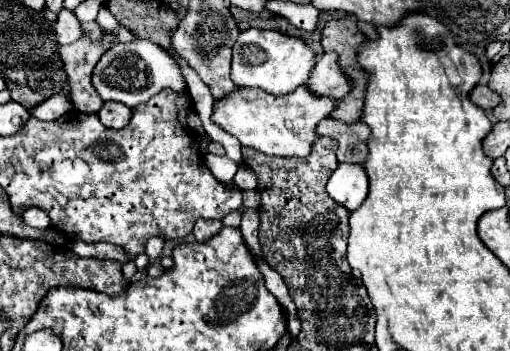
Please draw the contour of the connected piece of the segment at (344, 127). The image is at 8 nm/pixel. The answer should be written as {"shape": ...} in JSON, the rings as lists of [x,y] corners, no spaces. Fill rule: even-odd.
{"shape":[[[324,120],[318,126],[320,136],[330,136],[338,140],[340,144],[340,162],[358,162],[362,164],[368,156],[368,138],[370,138],[370,128],[362,122],[356,120],[352,124],[340,122],[340,120]],[[350,154],[350,156],[346,156]]]}

